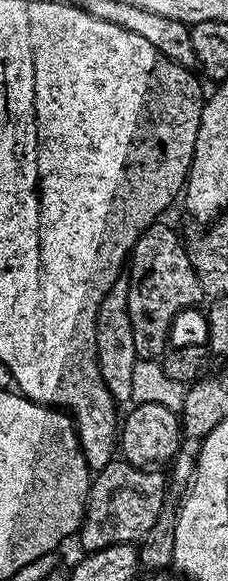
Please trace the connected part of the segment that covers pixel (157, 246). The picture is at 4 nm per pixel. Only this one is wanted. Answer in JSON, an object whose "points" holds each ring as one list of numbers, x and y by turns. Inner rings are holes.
{"points":[[158,222,151,225,150,228,146,228,145,233,138,238,135,242,135,246,131,249,127,257,127,279,129,281,129,289,127,290,127,314,131,314,131,330,135,334,135,350,137,351,138,357,142,360,157,360,164,356,167,351,167,341,169,339,169,327,172,326,172,320,183,311,185,308,192,308,194,306,200,305,200,300,203,300,203,293,201,290,201,283,197,277,197,269,195,267,194,257,191,255,189,257,189,252,185,249,185,244,183,241,177,237,177,232,173,228,168,228,165,222]]}

